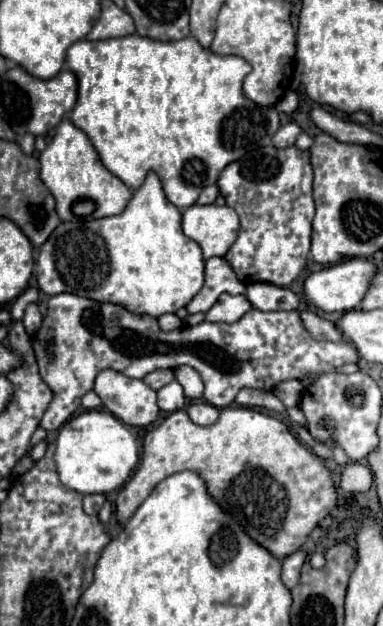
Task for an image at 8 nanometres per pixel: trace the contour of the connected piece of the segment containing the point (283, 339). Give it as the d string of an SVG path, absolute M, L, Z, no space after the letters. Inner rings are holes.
M56 294L48 300L50 314L46 314L40 330L32 338L32 348L38 360L42 380L54 390L54 400L46 410L40 426L44 430L58 430L78 408L80 398L92 390L98 372L112 368L128 378L144 378L146 374L154 372L156 368L178 368L182 364L192 366L204 380L204 400L216 408L226 408L234 402L236 394L242 388L256 388L256 390L274 390L284 380L304 380L310 374L316 378L334 372L348 362L358 362L358 350L352 342L328 342L328 340L314 340L304 324L300 322L298 310L292 312L262 312L250 310L234 324L214 324L214 322L200 322L196 326L182 326L172 332L164 332L158 326L158 320L152 316L138 316L128 312L124 306L116 304L102 304L90 298L82 298L76 294ZM46 340L52 340L52 356L46 354Z

